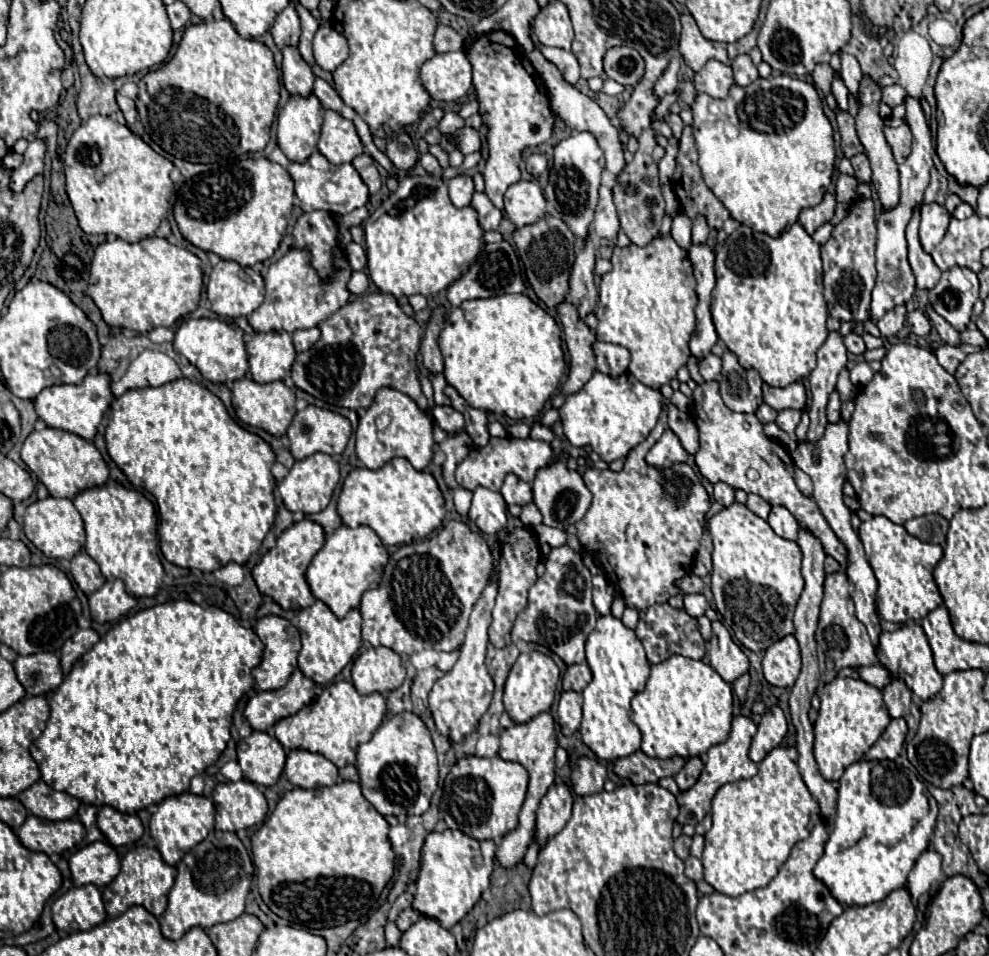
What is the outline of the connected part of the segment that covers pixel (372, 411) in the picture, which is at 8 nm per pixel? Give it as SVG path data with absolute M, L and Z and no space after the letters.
M380 388L372 406L362 412L358 430L355 431L355 453L360 462L370 470L378 470L392 458L402 456L408 458L416 470L424 470L432 460L432 448L432 420L428 414L422 412L418 404L404 392L398 392L394 388Z

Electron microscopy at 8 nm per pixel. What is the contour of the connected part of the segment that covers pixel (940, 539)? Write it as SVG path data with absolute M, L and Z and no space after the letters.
M926 514L926 516L910 518L904 524L904 528L922 542L944 544L946 532L948 532L948 520L944 516L938 516L938 514Z

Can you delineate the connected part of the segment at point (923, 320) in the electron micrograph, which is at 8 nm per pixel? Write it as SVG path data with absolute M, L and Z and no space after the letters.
M912 310L906 316L906 324L910 326L910 330L918 336L928 336L930 334L930 320L922 310Z

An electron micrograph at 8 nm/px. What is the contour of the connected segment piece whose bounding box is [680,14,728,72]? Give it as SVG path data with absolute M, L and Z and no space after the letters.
M682 14L680 16L682 20L682 36L680 36L680 54L684 58L684 62L694 70L698 72L708 60L720 60L724 64L728 64L728 56L726 56L726 48L724 44L720 42L712 42L712 40L706 40L694 18L690 14Z

